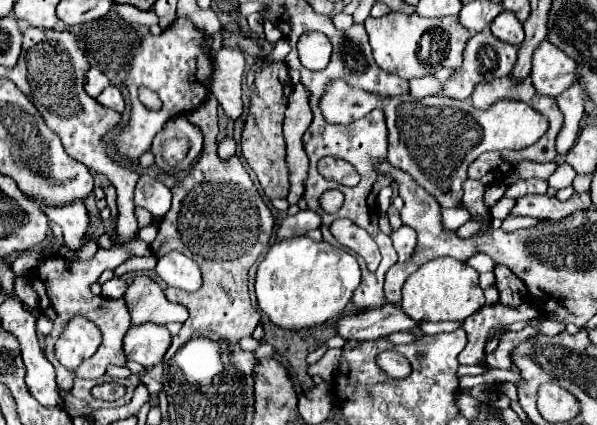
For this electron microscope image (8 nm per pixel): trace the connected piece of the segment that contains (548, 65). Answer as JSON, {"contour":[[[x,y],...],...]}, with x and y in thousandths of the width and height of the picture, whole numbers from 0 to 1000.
{"contour":[[[911,94],[894,122],[888,184],[901,221],[931,231],[968,188],[968,151],[938,113]]]}

